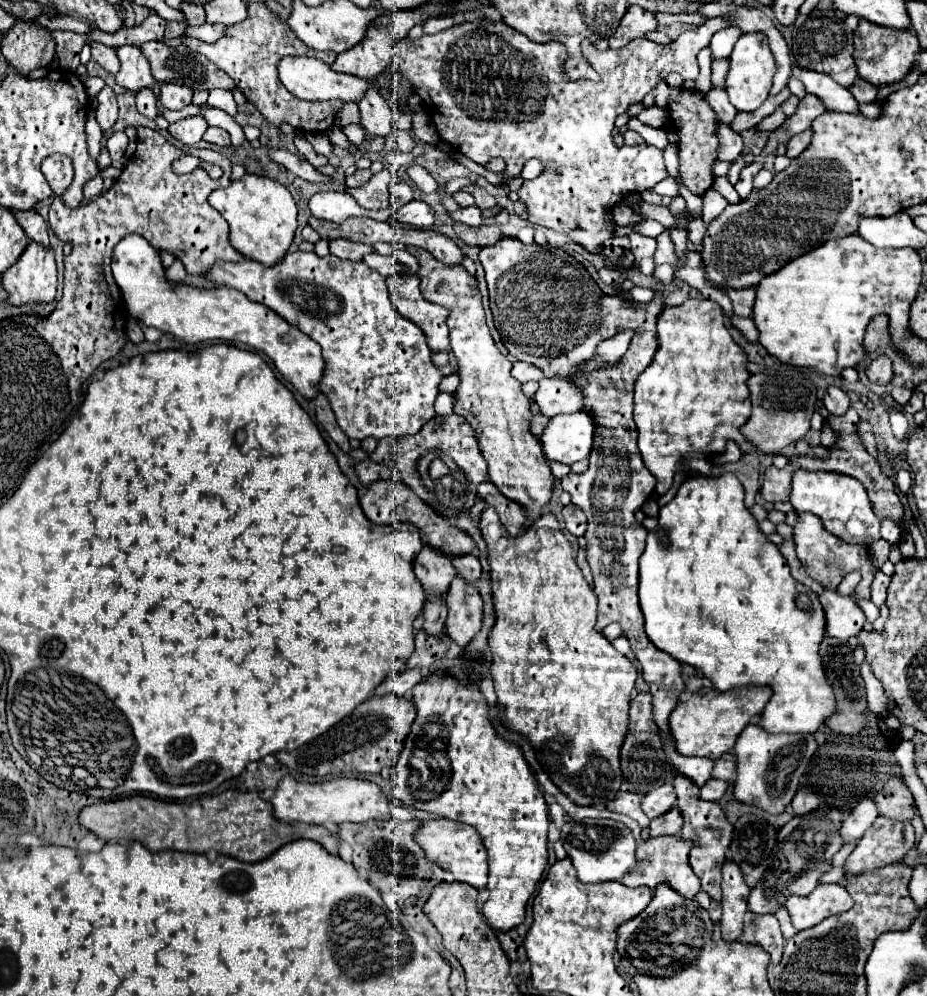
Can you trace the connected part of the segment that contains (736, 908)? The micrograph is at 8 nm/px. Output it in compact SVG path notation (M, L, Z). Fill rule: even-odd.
M727 861L723 865L723 917L719 921L723 941L737 941L743 933L743 921L747 913L747 895L749 887L743 881L743 875L739 875L739 867L735 863Z

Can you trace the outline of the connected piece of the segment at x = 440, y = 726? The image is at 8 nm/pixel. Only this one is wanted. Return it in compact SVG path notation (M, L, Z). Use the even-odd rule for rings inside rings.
M435 673L413 687L413 705L417 717L395 767L391 799L477 829L481 843L487 849L489 865L489 899L483 905L481 915L493 931L515 929L525 921L525 905L547 867L549 811L543 791L535 783L521 749L497 737L487 717L489 705L481 691L471 691L451 675Z

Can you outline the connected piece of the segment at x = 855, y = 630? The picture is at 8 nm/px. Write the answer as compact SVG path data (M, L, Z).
M825 589L819 601L827 615L827 635L829 637L853 637L859 635L865 615L851 597L843 597L837 591Z

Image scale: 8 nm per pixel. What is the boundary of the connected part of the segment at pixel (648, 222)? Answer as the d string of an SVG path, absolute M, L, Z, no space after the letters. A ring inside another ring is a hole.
M645 219L645 221L643 221L643 223L639 223L639 227L635 227L635 229L639 229L639 233L643 233L643 235L647 235L647 237L660 235L665 231L663 225L652 219Z

